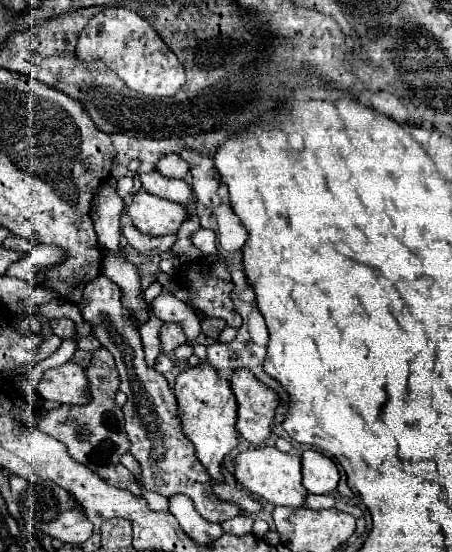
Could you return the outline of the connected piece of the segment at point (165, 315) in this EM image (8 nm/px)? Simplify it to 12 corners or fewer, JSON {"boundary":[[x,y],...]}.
{"boundary":[[170,292],[152,300],[152,314],[180,324],[188,342],[202,332],[198,316]]}

